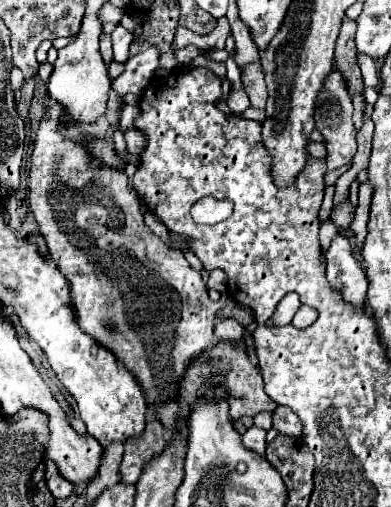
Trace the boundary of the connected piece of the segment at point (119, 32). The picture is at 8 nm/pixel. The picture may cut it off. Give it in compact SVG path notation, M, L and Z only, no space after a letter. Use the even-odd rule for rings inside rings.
M119 24L112 32L111 40L114 60L125 63L129 58L129 47L133 42L133 35Z

